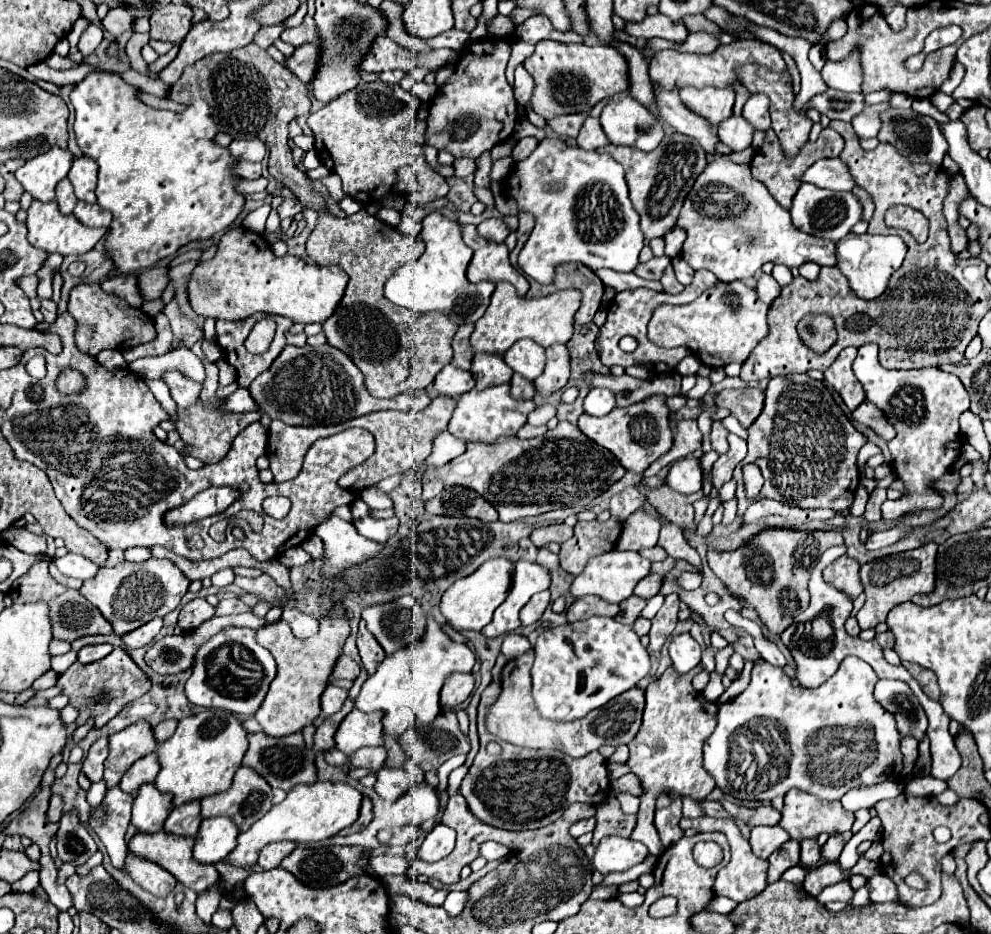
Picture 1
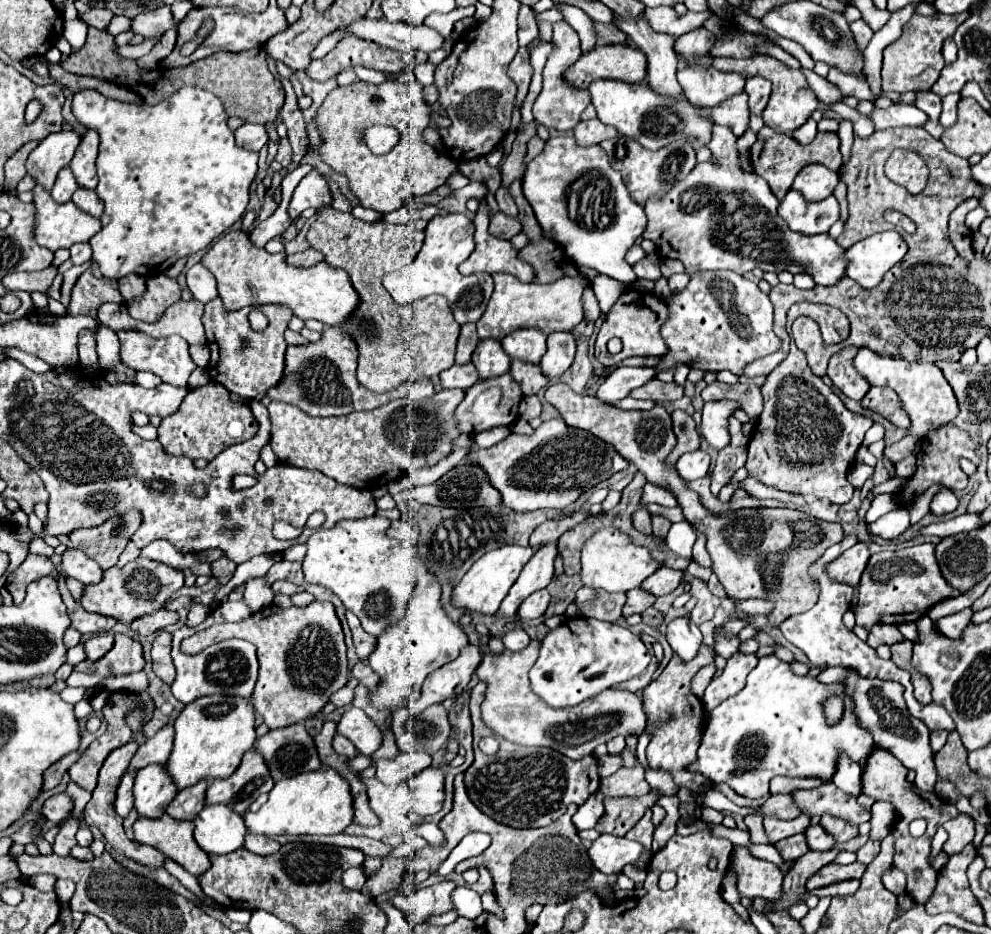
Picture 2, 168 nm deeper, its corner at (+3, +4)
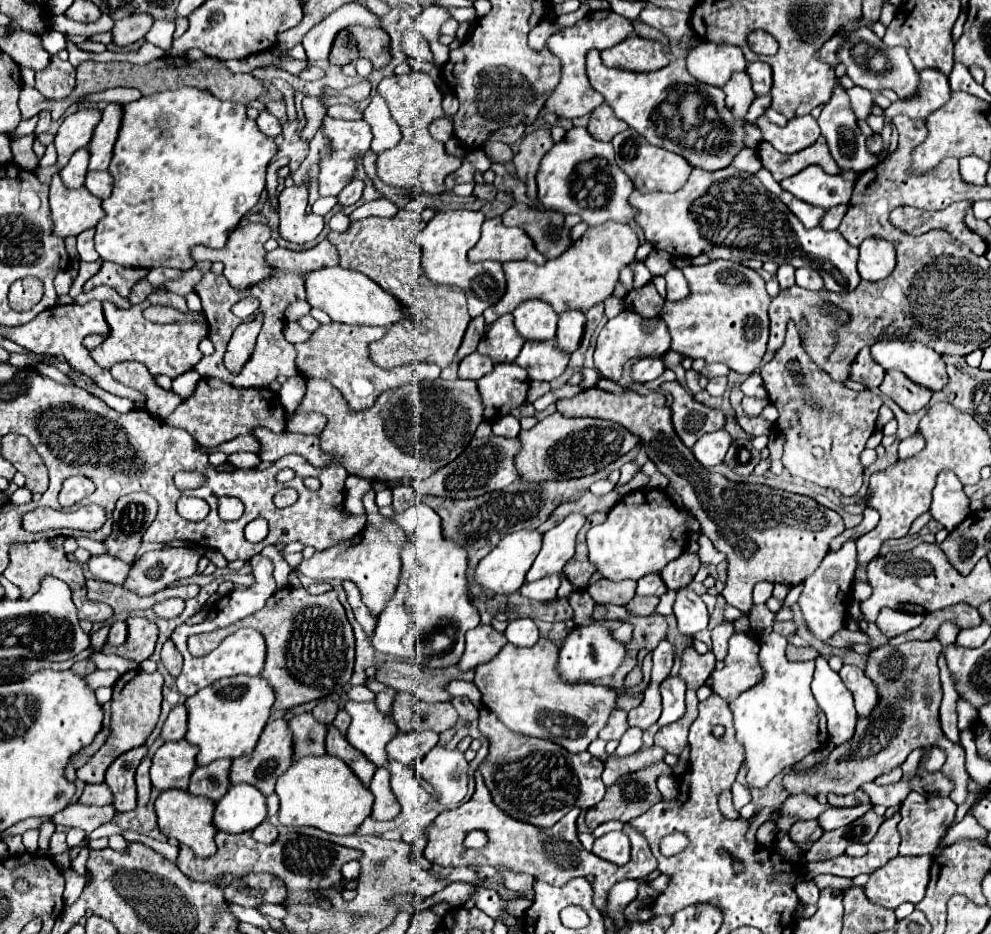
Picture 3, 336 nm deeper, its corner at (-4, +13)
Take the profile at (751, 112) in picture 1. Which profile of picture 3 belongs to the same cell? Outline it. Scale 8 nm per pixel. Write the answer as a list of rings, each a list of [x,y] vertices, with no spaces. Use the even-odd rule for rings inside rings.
[[[749,62],[745,72],[751,76],[753,92],[757,96],[769,94],[771,86],[773,86],[773,70],[771,70],[769,64],[765,64],[765,62]]]

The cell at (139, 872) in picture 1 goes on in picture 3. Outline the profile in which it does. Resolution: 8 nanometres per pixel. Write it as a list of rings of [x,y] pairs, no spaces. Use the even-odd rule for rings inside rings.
[[[137,746],[127,750],[107,768],[105,784],[113,792],[111,806],[117,812],[125,812],[125,808],[135,808],[135,770],[143,756],[147,754],[147,746]]]

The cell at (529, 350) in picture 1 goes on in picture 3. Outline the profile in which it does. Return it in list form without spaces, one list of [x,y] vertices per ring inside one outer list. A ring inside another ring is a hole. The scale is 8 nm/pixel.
[[[531,300],[515,308],[515,328],[525,340],[553,340],[557,328],[557,314],[545,302]]]

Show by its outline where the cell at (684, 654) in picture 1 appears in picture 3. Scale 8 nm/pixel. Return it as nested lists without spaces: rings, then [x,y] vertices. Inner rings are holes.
[[[677,590],[677,600],[673,604],[673,614],[677,618],[679,632],[685,636],[695,636],[707,628],[709,614],[703,600],[691,590]]]

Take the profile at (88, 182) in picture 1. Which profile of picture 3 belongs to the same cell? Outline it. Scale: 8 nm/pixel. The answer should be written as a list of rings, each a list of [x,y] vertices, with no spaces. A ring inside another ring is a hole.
[[[109,104],[99,120],[99,126],[93,132],[93,138],[89,142],[89,170],[107,170],[111,156],[113,156],[113,144],[117,140],[117,132],[121,126],[121,106]]]

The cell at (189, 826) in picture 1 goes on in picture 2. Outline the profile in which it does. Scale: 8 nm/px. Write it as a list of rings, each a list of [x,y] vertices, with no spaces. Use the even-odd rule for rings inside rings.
[[[202,779],[200,783],[178,791],[178,795],[168,805],[166,813],[172,815],[174,819],[194,819],[202,811],[202,807],[204,807],[206,787],[208,787],[208,781]]]

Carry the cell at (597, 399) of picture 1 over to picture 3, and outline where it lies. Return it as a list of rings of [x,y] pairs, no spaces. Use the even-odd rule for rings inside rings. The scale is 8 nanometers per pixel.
[[[639,358],[631,366],[631,380],[637,384],[645,384],[645,382],[651,382],[657,376],[661,376],[663,370],[665,370],[665,366],[663,366],[661,358]]]

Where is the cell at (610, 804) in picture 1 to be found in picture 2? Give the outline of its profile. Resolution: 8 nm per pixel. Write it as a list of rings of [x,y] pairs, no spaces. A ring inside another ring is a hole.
[[[652,789],[642,797],[606,797],[604,815],[596,823],[598,833],[610,833],[624,837],[632,825],[636,825],[642,815],[660,799],[660,791]]]

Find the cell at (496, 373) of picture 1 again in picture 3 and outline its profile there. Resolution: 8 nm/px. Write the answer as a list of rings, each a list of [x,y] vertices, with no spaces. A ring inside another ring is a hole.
[[[511,314],[501,316],[493,324],[485,326],[485,334],[479,342],[477,352],[489,356],[495,364],[501,362],[513,362],[523,348],[523,338],[519,338]]]

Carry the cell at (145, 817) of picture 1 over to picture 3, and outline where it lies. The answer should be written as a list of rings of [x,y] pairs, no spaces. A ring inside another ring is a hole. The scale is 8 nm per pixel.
[[[185,740],[163,744],[155,756],[151,766],[151,784],[159,792],[163,790],[185,790],[189,776],[195,770],[197,748],[187,744]]]

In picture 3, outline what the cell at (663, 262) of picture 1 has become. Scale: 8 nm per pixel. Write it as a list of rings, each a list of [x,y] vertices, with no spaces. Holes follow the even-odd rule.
[[[653,250],[647,258],[645,258],[645,266],[649,268],[649,272],[653,276],[663,276],[667,270],[673,268],[673,262],[671,262],[671,256],[669,254],[663,254],[659,250]]]

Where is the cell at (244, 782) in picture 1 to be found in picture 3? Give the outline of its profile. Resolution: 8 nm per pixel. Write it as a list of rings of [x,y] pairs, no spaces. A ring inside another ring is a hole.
[[[283,718],[267,722],[253,754],[243,756],[243,758],[235,758],[231,764],[231,776],[229,782],[231,786],[235,784],[251,784],[255,786],[261,794],[273,794],[275,782],[277,778],[291,766],[291,732],[287,730],[287,722]]]

